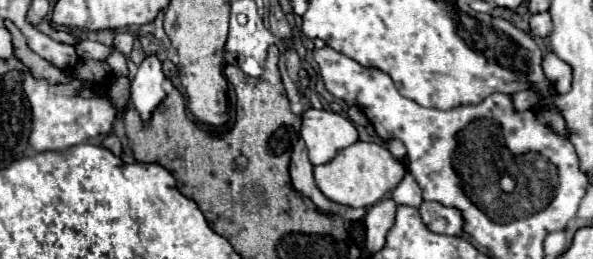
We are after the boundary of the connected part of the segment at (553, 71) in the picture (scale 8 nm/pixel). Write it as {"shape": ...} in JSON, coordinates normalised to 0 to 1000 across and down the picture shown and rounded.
{"shape":[[[924,205],[917,220],[914,243],[917,290],[931,313],[931,328],[938,336],[941,359],[958,359],[958,336],[965,320],[965,259],[958,259],[958,243],[951,243],[938,205]]]}

